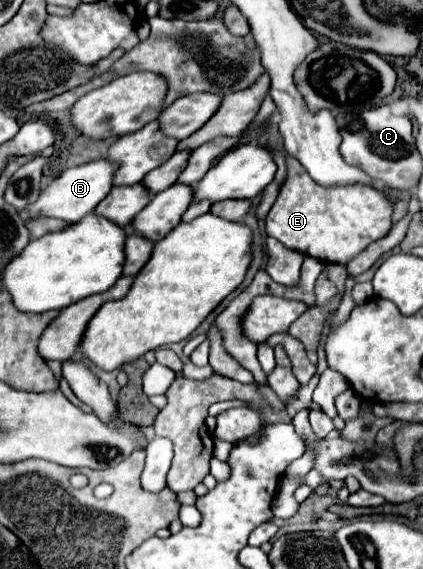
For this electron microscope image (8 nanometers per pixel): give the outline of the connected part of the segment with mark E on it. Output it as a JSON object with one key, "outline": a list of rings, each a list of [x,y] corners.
{"outline":[[[292,155],[286,157],[286,165],[288,165],[286,181],[280,187],[280,193],[266,217],[266,233],[270,237],[322,263],[348,263],[354,255],[366,249],[372,241],[384,237],[390,231],[392,201],[386,193],[380,193],[380,189],[376,189],[374,185],[334,185],[334,187],[324,189],[322,185],[316,185],[316,181],[308,177],[306,169]]]}

